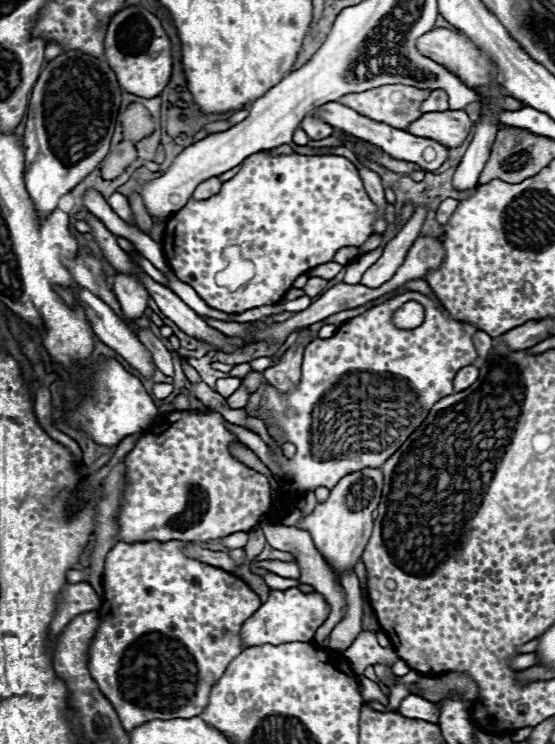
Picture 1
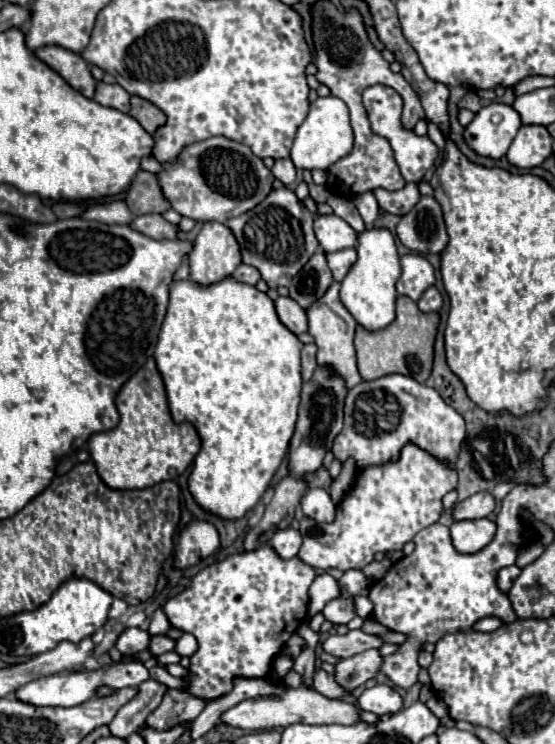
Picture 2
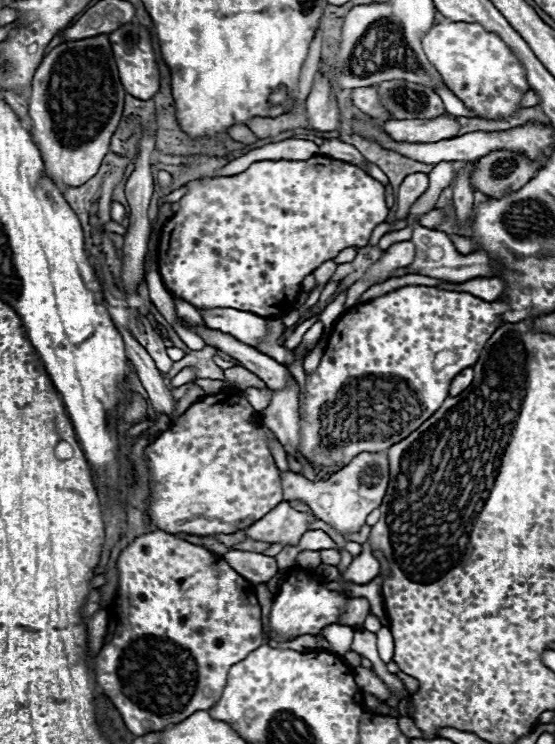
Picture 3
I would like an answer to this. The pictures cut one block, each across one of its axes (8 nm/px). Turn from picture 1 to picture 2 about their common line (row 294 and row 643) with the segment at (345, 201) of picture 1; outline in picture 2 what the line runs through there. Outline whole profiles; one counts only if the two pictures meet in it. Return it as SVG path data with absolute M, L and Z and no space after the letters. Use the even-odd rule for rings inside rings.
M268 544L254 552L228 556L200 570L190 586L164 606L174 628L198 638L200 648L190 658L192 676L188 692L214 700L232 690L236 676L266 678L272 658L306 618L308 588L314 578L314 568L306 566L300 558L278 558Z

